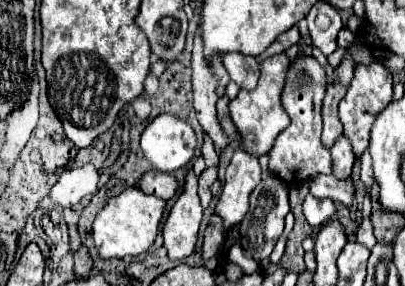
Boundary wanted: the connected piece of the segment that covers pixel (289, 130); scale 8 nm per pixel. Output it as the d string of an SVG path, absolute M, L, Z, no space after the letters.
M298 55L290 61L286 83L282 89L282 107L290 117L290 125L276 137L274 147L270 149L270 169L286 183L306 181L318 173L332 173L330 151L322 145L322 99L326 93L328 81L324 67L312 55Z

